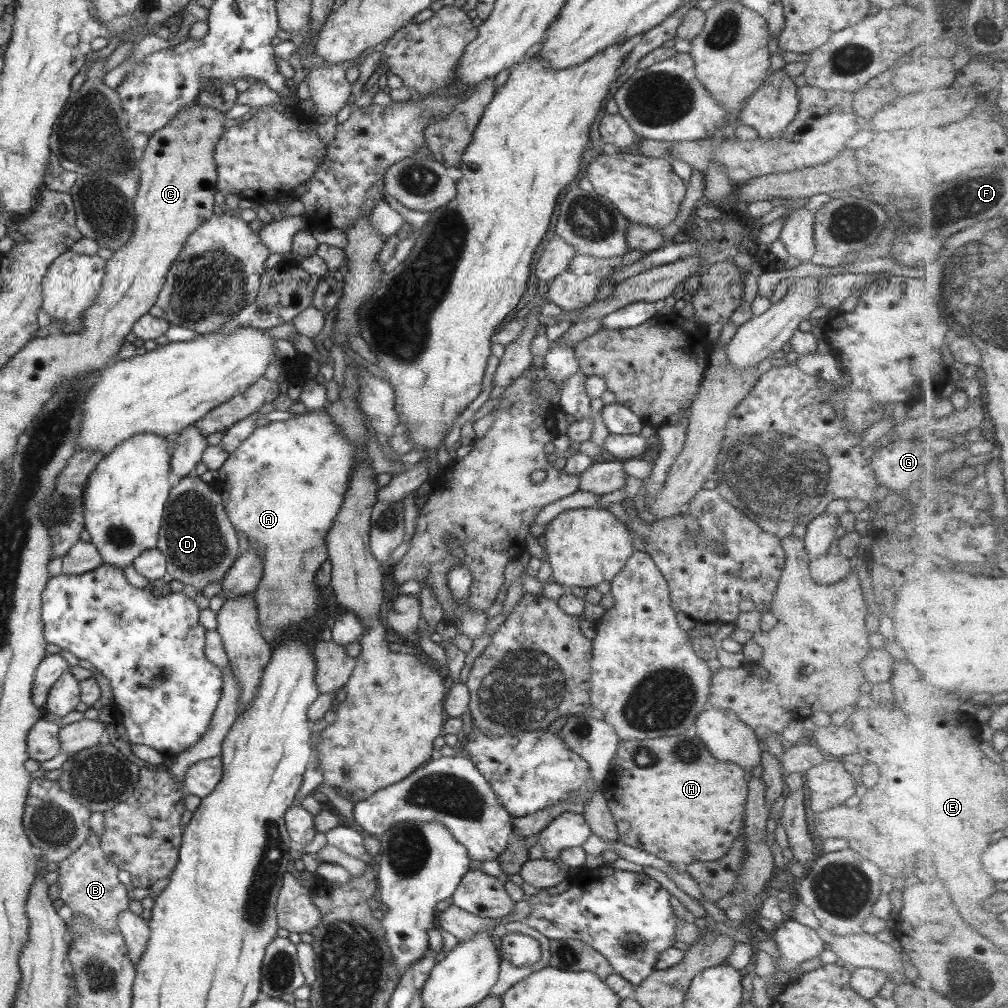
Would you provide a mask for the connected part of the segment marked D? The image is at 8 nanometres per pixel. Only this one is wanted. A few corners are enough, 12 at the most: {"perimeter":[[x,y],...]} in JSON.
{"perimeter":[[172,487],[156,548],[199,592],[241,553],[220,493]]}

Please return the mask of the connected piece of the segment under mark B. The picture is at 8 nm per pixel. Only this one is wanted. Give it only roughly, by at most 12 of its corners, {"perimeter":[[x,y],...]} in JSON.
{"perimeter":[[89,839],[58,864],[73,916],[110,932],[129,908],[119,868]]}

